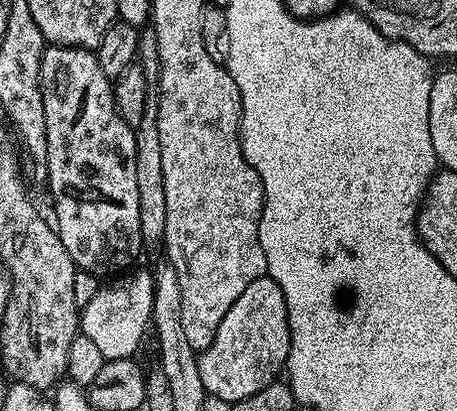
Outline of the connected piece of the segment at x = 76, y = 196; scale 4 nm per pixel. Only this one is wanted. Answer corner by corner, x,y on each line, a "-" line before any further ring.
47,46
46,52
42,54
40,61
40,77
42,78
42,100
44,101
44,117
46,118
46,162
44,170
50,178
50,195
54,198
54,219
56,230
64,249
72,257
75,268
83,271
102,271
121,272
129,268
134,258
141,251
144,251
142,242
142,230
140,229
140,193
136,189
136,137
135,128
130,127
118,115
118,106
114,104
114,88
112,79
104,75
104,70
98,64
98,59
93,50
85,47
56,47

